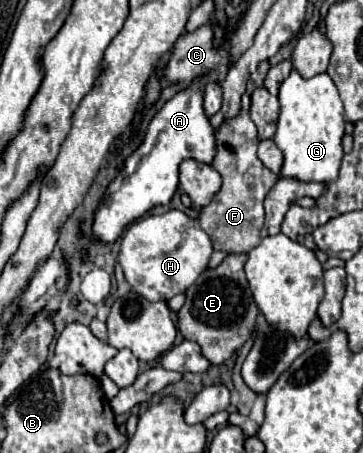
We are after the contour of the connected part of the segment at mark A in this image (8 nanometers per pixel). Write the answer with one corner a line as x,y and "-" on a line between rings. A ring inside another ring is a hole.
190,87
176,93
150,121
148,131
140,147
126,159
124,169
108,185
106,197
94,215
94,235
100,241
112,243
122,233
126,225
146,215
152,207
164,205
172,199
178,187
178,167
184,159
192,157
202,163
212,163
216,157
216,131
212,129
204,107
202,95
194,93

